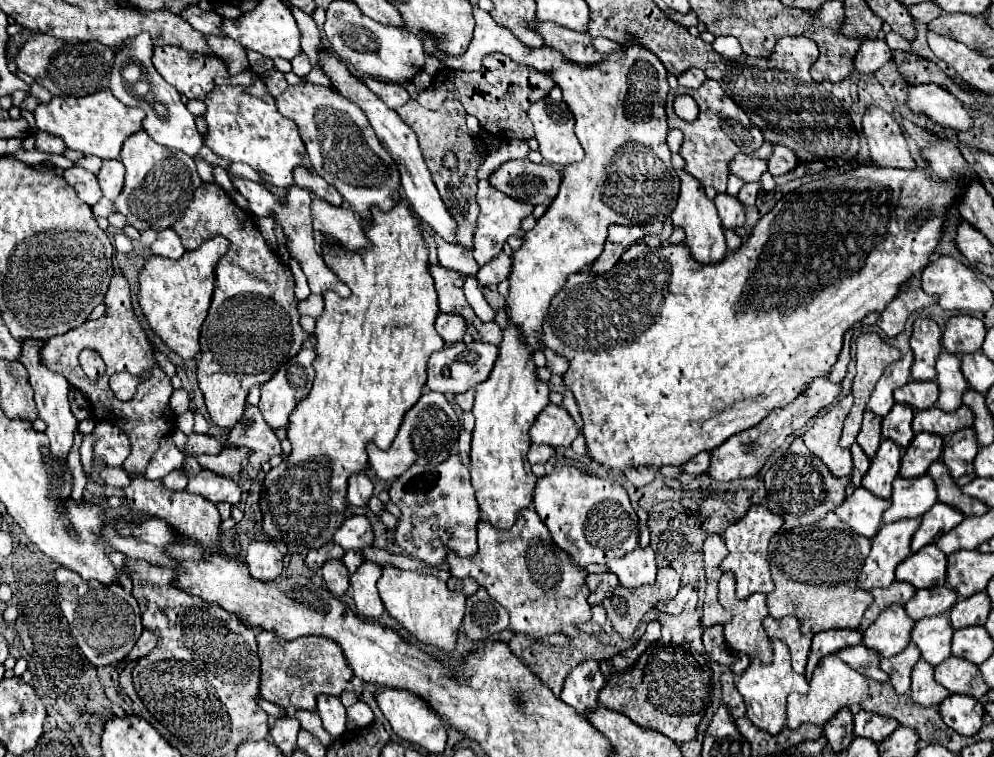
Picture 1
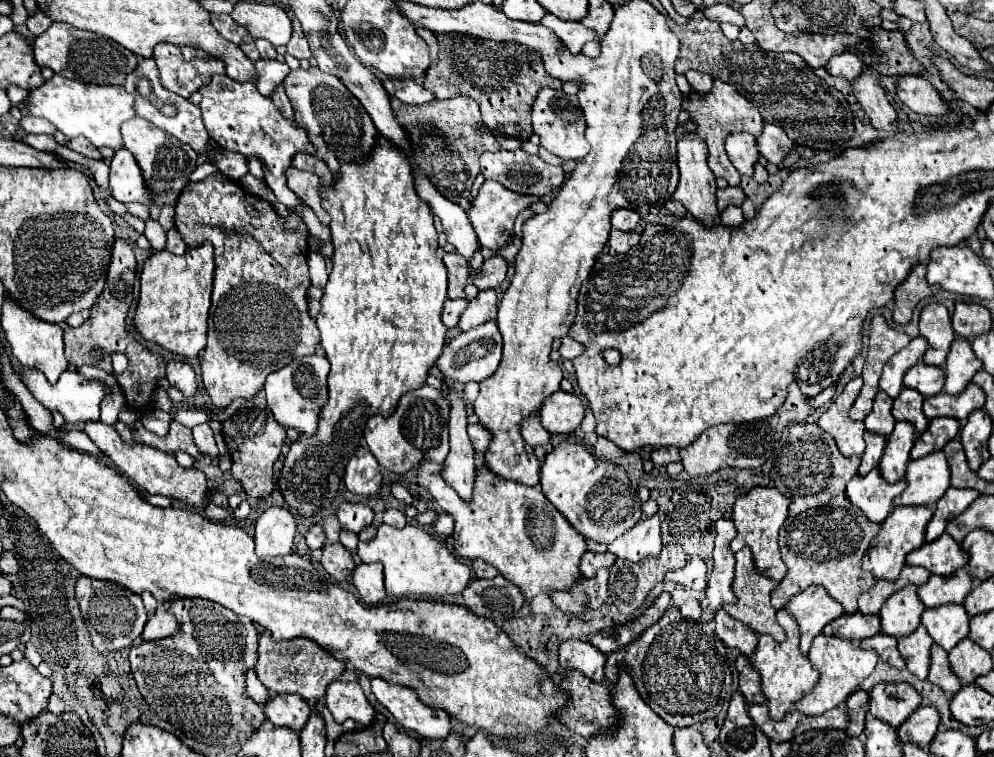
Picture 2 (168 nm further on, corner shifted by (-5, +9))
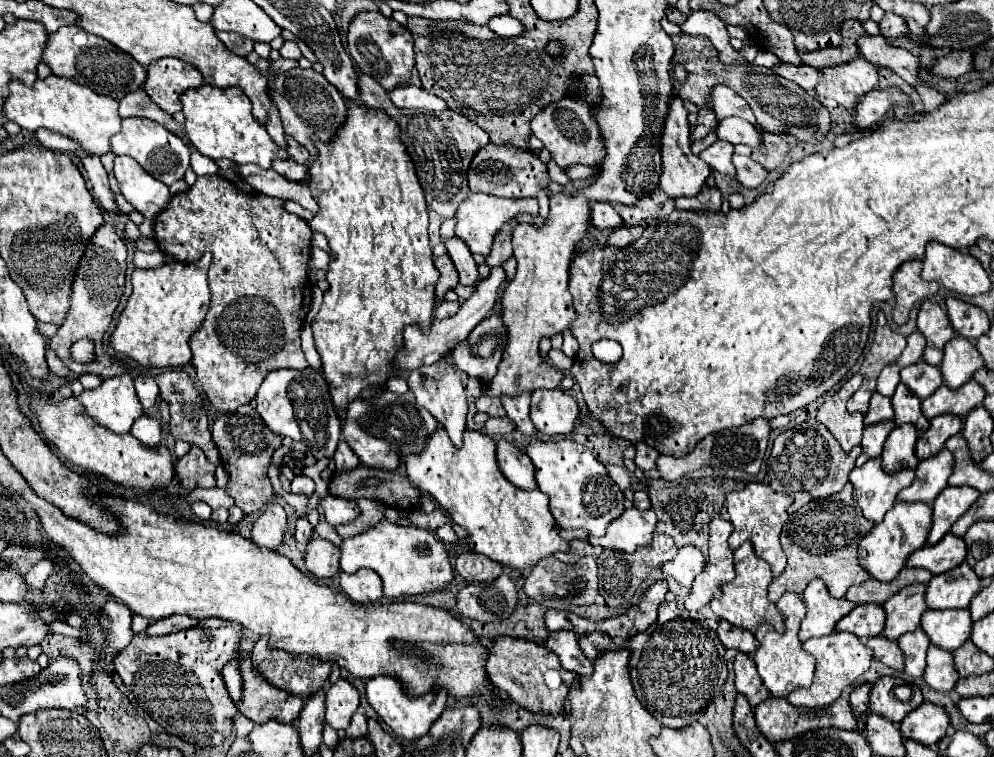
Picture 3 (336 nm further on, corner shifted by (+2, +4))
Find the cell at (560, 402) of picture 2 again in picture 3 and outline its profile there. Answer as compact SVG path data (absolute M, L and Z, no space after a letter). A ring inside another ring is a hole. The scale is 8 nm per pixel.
M535 390L531 394L531 420L535 428L545 436L571 434L579 406L573 396L563 390Z

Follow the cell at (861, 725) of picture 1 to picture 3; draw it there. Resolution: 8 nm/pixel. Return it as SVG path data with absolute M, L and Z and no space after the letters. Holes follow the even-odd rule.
M879 678L873 688L871 688L871 694L869 694L869 710L871 714L879 714L883 718L889 718L891 722L901 722L911 710L915 710L921 702L923 702L923 696L921 696L921 690L919 688L913 688L913 696L909 702L899 702L893 694L895 686L901 686L903 680L901 678Z

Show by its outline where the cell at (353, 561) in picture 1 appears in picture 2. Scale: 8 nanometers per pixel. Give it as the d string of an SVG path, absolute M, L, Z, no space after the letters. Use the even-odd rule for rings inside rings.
M342 529L342 531L340 531L340 543L354 553L354 551L356 551L356 545L358 545L358 535L352 533L352 531Z

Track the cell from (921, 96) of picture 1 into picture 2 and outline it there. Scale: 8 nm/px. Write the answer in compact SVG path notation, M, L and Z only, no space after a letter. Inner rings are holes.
M918 75L900 77L896 93L898 99L918 115L944 115L948 111L940 93L924 77Z

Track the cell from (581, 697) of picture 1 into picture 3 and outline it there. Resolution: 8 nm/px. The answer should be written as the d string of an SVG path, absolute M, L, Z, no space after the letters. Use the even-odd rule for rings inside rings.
M555 632L545 642L545 648L549 648L551 652L557 654L563 668L573 670L581 676L591 676L593 674L593 664L581 652L577 640L579 638L573 632Z

